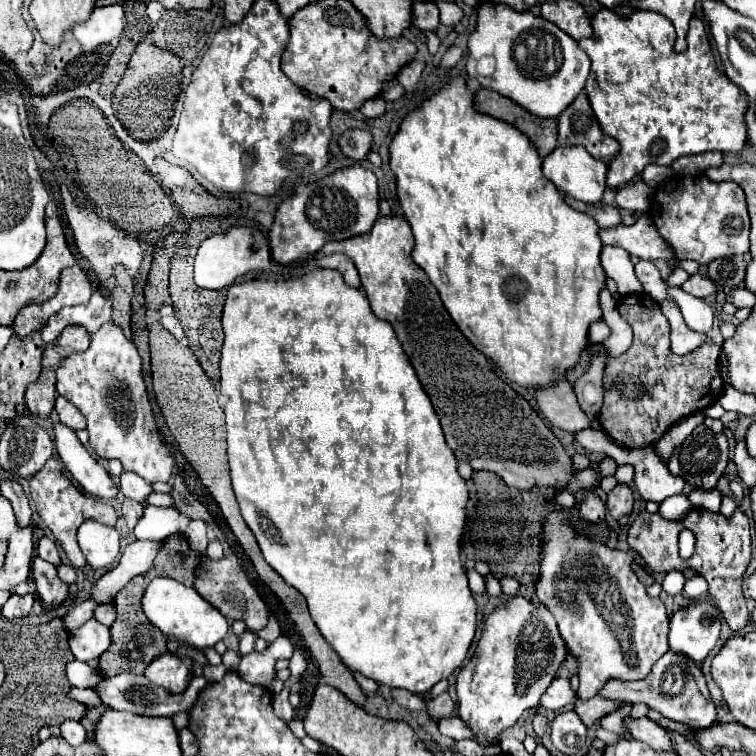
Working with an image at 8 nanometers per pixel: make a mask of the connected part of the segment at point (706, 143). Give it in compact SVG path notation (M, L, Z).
M600 9L592 17L592 27L594 35L578 41L592 61L592 71L586 81L586 95L602 131L620 143L620 159L616 157L608 165L606 187L618 189L628 185L648 163L670 165L682 155L696 155L704 151L742 151L746 145L744 109L748 109L748 97L716 67L702 19L692 17L688 49L680 53L674 51L672 23L666 17L660 17L660 13L636 11L628 19L622 19L610 9Z

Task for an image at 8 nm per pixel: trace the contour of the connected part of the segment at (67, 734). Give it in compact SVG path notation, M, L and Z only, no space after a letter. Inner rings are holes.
M64 721L64 723L60 725L60 733L62 733L62 737L64 737L70 745L74 745L74 747L82 745L82 743L88 739L84 727L82 727L78 721Z

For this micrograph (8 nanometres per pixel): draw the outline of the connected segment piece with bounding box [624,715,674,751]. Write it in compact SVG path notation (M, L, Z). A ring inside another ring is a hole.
M624 717L624 725L628 727L628 733L638 739L638 741L644 741L646 745L658 749L658 751L674 751L670 739L666 737L664 729L654 723L652 719L648 717L640 717L640 719L634 719L634 717Z

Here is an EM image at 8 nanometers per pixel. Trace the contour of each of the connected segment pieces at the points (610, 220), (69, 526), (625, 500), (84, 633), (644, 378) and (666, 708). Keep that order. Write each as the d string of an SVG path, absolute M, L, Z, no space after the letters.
M564 197L564 199L566 199L566 203L568 203L570 207L574 207L576 211L594 217L596 223L598 223L598 227L602 227L602 229L610 229L610 227L618 227L618 225L622 225L620 211L618 211L616 207L612 207L612 205L606 205L606 203L588 205L588 203L580 203L580 201L572 199L572 197Z
M48 459L46 465L30 479L30 499L34 501L38 515L48 525L48 529L54 533L54 537L58 539L58 543L62 545L66 557L70 559L70 563L74 567L84 567L86 565L86 559L84 559L82 551L78 549L78 541L76 541L76 529L80 527L80 523L86 521L86 519L94 519L94 521L100 521L104 525L116 525L116 519L118 519L112 505L78 491L70 483L70 479L64 475L58 459Z
M618 483L610 493L608 493L608 511L612 513L614 519L618 519L620 515L626 515L632 511L632 503L634 503L634 497L632 497L632 489L624 483Z
M96 619L86 621L76 633L70 633L70 651L78 661L98 659L112 645L110 627L98 623Z
M646 293L624 295L622 301L618 301L618 311L632 327L634 343L626 353L606 357L604 403L598 413L598 423L618 445L642 447L656 443L668 425L720 399L724 387L718 371L720 347L704 343L688 355L674 355L670 351L668 319L662 315L660 305Z
M664 653L652 667L650 675L640 681L608 681L598 691L600 697L622 701L622 703L638 703L644 701L652 709L660 711L666 719L682 723L690 729L706 729L716 719L716 705L708 693L706 679L696 663L680 653Z

